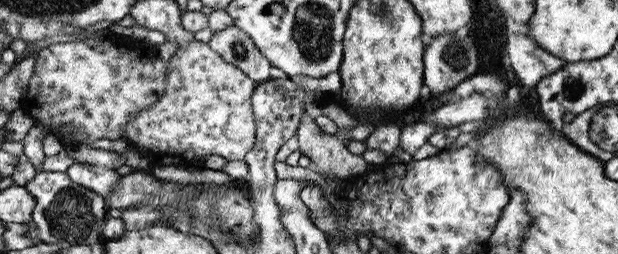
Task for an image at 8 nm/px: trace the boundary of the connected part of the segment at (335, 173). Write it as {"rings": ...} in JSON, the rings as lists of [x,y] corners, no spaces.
{"rings":[[[307,111],[301,113],[296,137],[301,154],[308,156],[311,166],[326,178],[347,180],[367,175],[369,164],[361,155],[351,153],[337,135],[327,134]]]}

